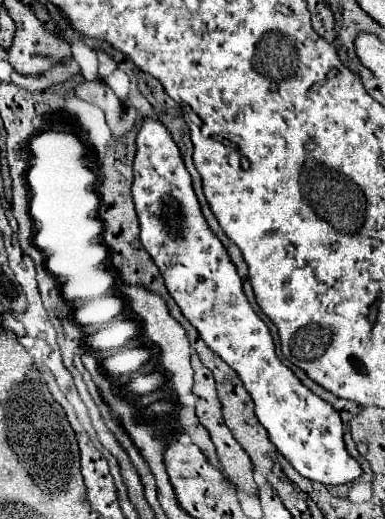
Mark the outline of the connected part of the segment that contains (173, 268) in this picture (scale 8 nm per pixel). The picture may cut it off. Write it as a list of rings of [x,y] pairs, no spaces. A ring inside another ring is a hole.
[[[153,117],[145,119],[139,133],[137,133],[137,153],[133,161],[133,185],[131,195],[135,203],[135,211],[139,217],[141,233],[139,239],[145,247],[145,251],[151,255],[155,265],[161,269],[161,275],[165,279],[165,287],[169,295],[179,305],[181,313],[189,319],[189,323],[199,331],[199,337],[207,343],[211,351],[221,355],[225,363],[239,375],[243,381],[243,387],[249,391],[253,403],[255,403],[255,415],[259,423],[267,429],[271,443],[277,447],[277,451],[293,465],[295,471],[299,471],[303,477],[311,481],[319,481],[323,485],[345,485],[361,477],[363,469],[361,465],[349,455],[343,443],[343,425],[339,419],[339,413],[325,403],[321,397],[311,393],[289,367],[285,367],[279,357],[275,355],[275,345],[271,339],[271,333],[267,325],[259,319],[259,315],[249,305],[243,287],[241,277],[235,271],[235,265],[229,259],[227,249],[217,239],[217,235],[209,229],[199,201],[195,197],[191,175],[185,169],[181,151],[177,143],[173,141],[171,133],[165,129],[165,125]]]

